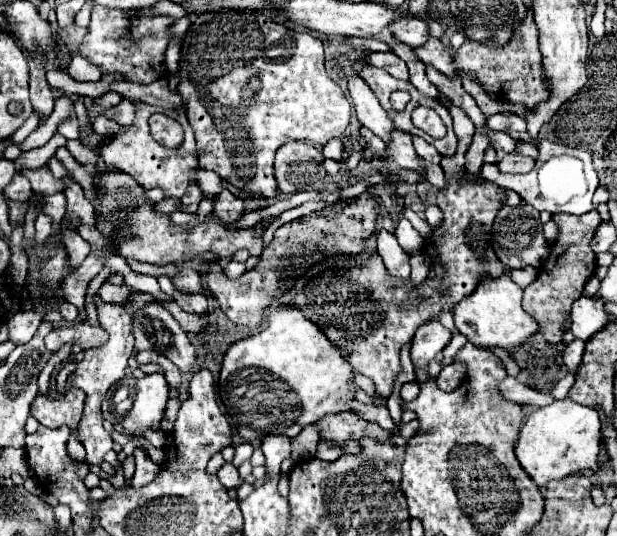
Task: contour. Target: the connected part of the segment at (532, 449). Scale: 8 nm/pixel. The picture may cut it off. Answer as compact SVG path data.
M564 398L550 406L542 406L528 416L528 422L524 422L518 432L514 454L528 476L538 486L544 486L550 480L562 480L570 472L582 468L596 470L600 438L600 414L594 408Z

